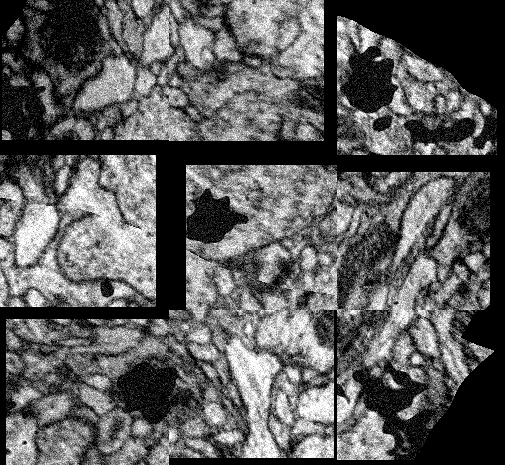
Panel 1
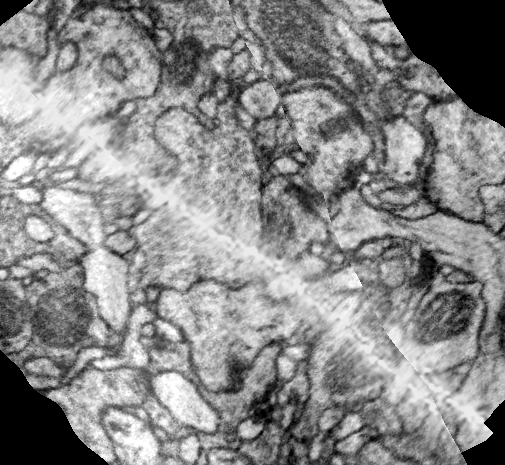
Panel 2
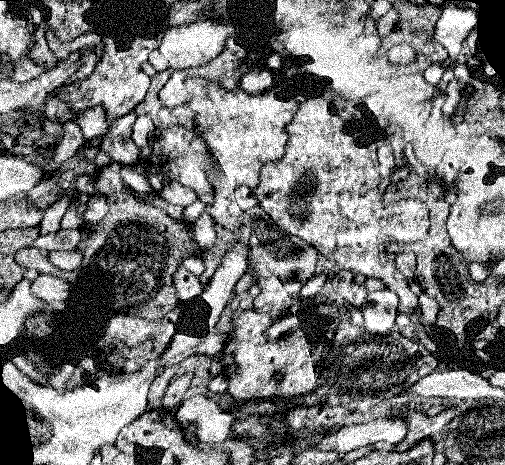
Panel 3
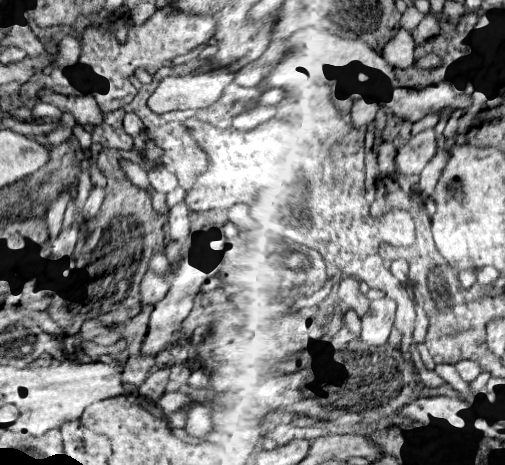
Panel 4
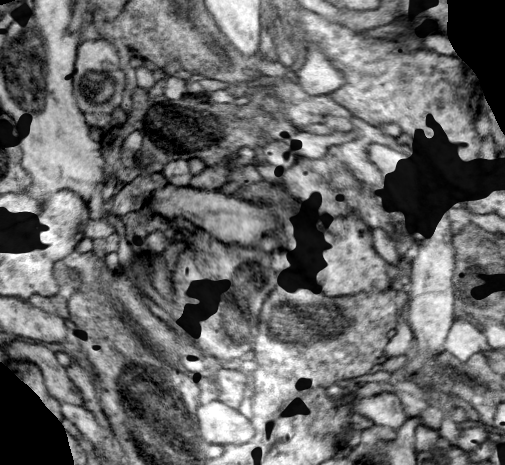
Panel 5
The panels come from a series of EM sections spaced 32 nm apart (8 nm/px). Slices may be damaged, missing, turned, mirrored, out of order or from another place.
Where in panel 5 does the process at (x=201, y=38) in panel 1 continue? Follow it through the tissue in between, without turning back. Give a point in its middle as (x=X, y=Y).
(x=383, y=407)

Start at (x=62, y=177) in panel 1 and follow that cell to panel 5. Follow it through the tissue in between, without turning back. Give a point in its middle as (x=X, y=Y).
(x=384, y=244)

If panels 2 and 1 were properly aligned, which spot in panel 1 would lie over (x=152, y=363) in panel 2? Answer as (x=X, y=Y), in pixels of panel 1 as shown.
(x=26, y=174)

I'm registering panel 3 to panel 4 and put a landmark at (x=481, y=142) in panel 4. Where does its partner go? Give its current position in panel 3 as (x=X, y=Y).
(x=469, y=129)

